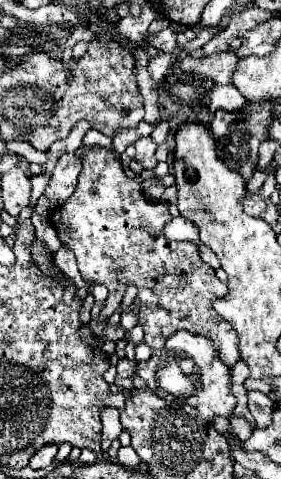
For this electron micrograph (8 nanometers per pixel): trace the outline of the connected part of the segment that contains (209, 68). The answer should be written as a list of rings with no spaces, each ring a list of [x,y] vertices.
[[[228,51],[228,53],[218,53],[218,55],[204,55],[200,59],[184,57],[178,67],[186,73],[198,73],[202,77],[208,77],[214,83],[230,85],[236,63],[238,63],[238,55],[234,51]]]

